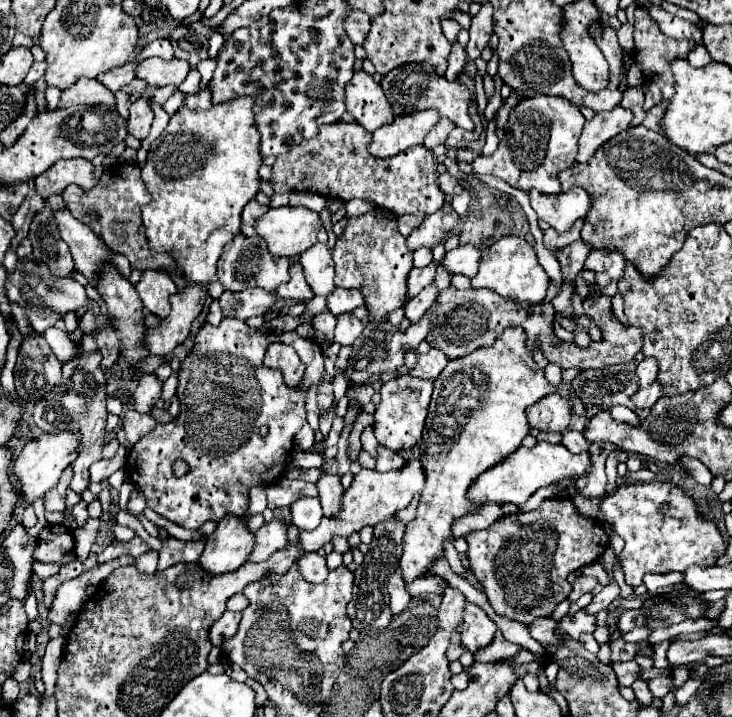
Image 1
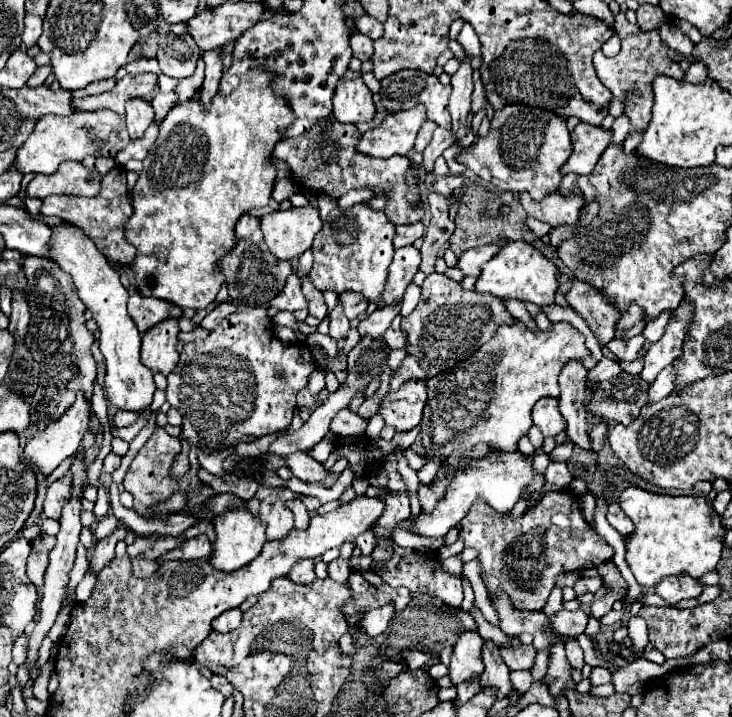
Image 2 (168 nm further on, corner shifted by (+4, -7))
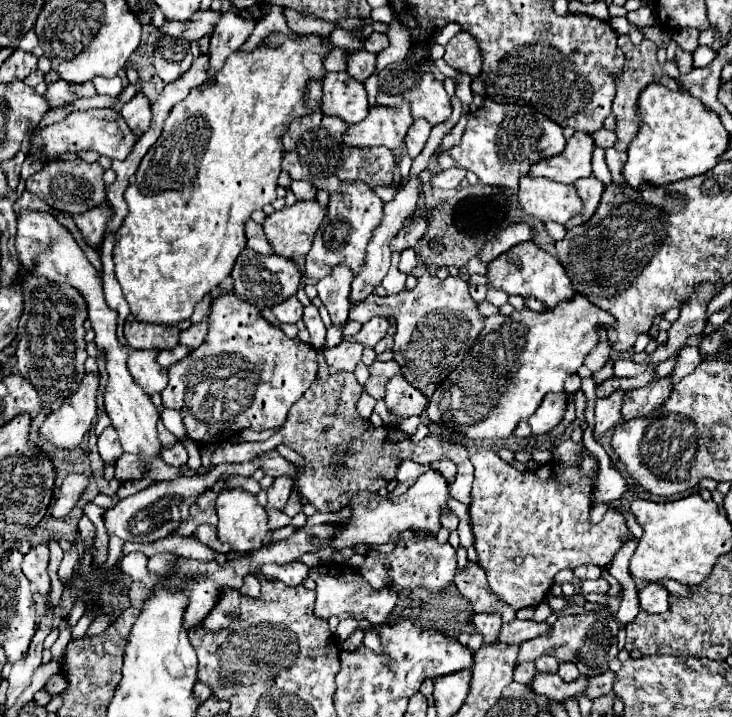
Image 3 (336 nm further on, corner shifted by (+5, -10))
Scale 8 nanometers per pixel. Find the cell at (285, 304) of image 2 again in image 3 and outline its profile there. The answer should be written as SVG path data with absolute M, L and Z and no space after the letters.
M294 296L292 300L284 300L284 304L278 304L276 308L272 308L274 316L278 318L278 322L286 322L286 324L296 324L298 320L302 320L302 304L300 300Z

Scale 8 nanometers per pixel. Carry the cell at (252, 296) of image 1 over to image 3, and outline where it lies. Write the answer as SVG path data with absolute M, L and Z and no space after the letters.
M200 322L200 324L192 324L188 330L180 332L180 344L188 346L190 350L196 350L204 338L206 338L206 330L208 330L208 322Z

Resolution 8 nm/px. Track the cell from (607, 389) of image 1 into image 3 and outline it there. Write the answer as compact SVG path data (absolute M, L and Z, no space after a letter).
M672 376L658 378L650 382L646 388L630 390L628 400L624 400L624 408L622 408L624 420L642 418L642 416L652 414L656 408L660 408L668 400L670 390L672 390Z

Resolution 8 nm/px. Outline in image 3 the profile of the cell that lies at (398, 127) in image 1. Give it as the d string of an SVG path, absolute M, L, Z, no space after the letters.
M408 104L402 106L372 106L366 120L348 126L344 132L346 146L386 146L398 152L404 144L404 136L414 118L408 112Z

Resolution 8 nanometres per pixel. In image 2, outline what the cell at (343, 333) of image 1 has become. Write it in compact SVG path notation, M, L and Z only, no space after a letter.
M337 305L331 315L329 315L329 335L335 339L335 341L343 341L347 339L347 331L349 331L349 319L343 315L343 309L341 305Z

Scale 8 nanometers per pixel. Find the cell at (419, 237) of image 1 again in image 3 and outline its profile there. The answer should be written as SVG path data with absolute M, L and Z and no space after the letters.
M376 316L370 322L366 322L356 336L346 336L346 340L358 342L366 348L372 348L378 340L382 340L386 336L386 330L388 330L388 320L384 316Z

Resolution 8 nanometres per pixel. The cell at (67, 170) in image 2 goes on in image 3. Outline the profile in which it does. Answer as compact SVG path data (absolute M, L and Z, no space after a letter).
M48 160L40 172L32 174L26 180L26 190L36 194L50 208L56 208L60 212L68 212L72 216L84 214L90 208L96 208L106 202L102 172L104 172L104 168L98 162L88 164L84 160Z

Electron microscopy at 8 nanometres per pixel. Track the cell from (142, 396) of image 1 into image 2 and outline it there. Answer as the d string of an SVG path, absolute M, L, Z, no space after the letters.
M117 411L115 413L115 427L127 427L127 425L131 425L131 423L135 423L137 421L137 411Z

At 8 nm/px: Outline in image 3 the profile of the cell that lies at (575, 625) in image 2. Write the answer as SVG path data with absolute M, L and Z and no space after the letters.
M516 620L516 622L510 622L510 624L504 624L500 628L500 642L526 642L530 638L536 638L544 632L550 632L550 626L546 626L546 622L532 622L532 620Z

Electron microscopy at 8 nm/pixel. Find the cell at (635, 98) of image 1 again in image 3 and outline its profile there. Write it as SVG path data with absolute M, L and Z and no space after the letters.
M602 128L602 130L594 132L592 138L594 138L594 144L596 144L596 146L600 146L600 148L610 148L610 146L614 144L614 140L616 140L616 134Z

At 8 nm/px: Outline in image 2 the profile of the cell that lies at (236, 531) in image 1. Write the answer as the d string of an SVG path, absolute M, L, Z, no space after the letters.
M235 509L217 515L215 543L209 563L225 573L237 571L251 563L265 545L265 529L249 509Z

